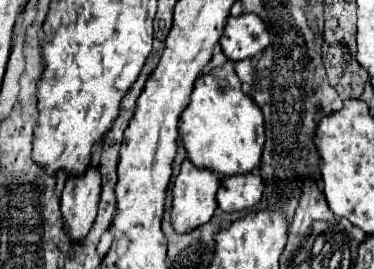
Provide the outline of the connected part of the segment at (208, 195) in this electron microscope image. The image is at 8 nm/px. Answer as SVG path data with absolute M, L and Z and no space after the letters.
M187 159L183 161L171 201L171 225L177 233L191 233L213 217L217 209L217 185L219 177L209 171L199 171Z

